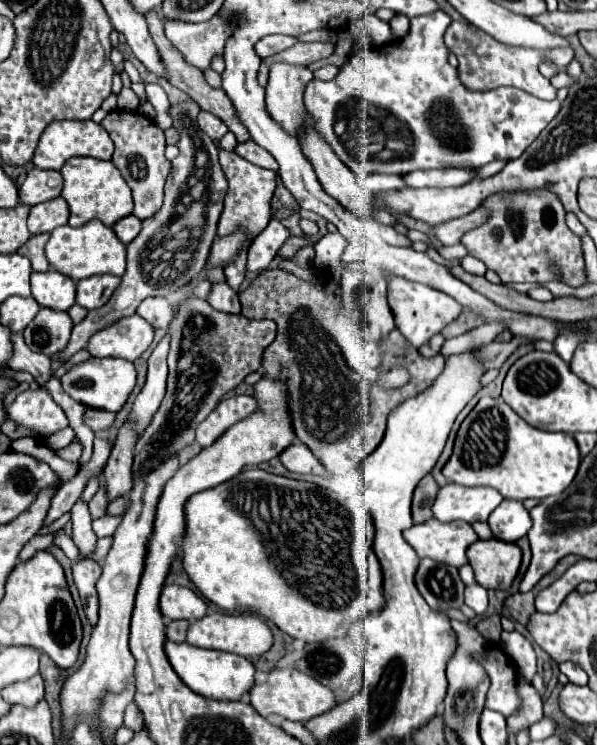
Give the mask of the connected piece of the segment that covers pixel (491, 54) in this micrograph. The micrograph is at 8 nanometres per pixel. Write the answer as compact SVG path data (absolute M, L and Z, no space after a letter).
M451 22L445 30L445 46L455 52L459 60L459 76L461 82L471 90L493 90L499 86L513 86L521 88L541 100L555 100L557 90L551 86L547 78L543 78L537 70L537 66L544 59L551 58L559 69L565 69L573 60L571 48L557 48L557 50L531 50L531 48L511 48L497 40L493 40L489 34L463 24L463 22Z

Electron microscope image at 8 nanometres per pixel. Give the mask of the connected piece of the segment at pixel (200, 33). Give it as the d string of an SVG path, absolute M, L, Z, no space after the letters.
M161 16L161 22L165 26L165 36L169 38L169 42L185 56L185 60L201 70L209 68L209 62L215 54L221 54L223 52L223 46L225 46L225 40L229 38L229 28L227 24L219 18L219 16L213 16L211 20L207 22L199 22L199 24L185 24L183 20L163 20Z

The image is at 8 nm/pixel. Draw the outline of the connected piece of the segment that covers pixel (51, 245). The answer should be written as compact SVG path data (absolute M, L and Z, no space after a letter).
M91 220L81 228L73 228L69 224L55 228L45 246L45 256L49 264L55 266L57 272L63 272L75 282L95 274L113 274L113 276L125 274L125 244L115 236L115 232L109 226L101 224L99 220Z

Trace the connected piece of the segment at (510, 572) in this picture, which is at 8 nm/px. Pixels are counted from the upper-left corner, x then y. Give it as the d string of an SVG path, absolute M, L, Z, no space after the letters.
M497 538L477 540L467 550L469 564L475 570L475 580L487 590L507 590L517 578L521 566L521 550Z

